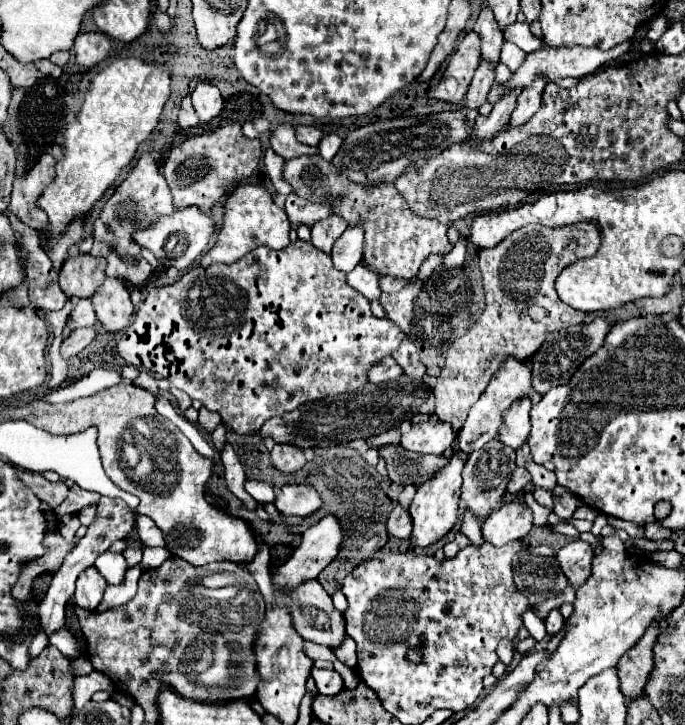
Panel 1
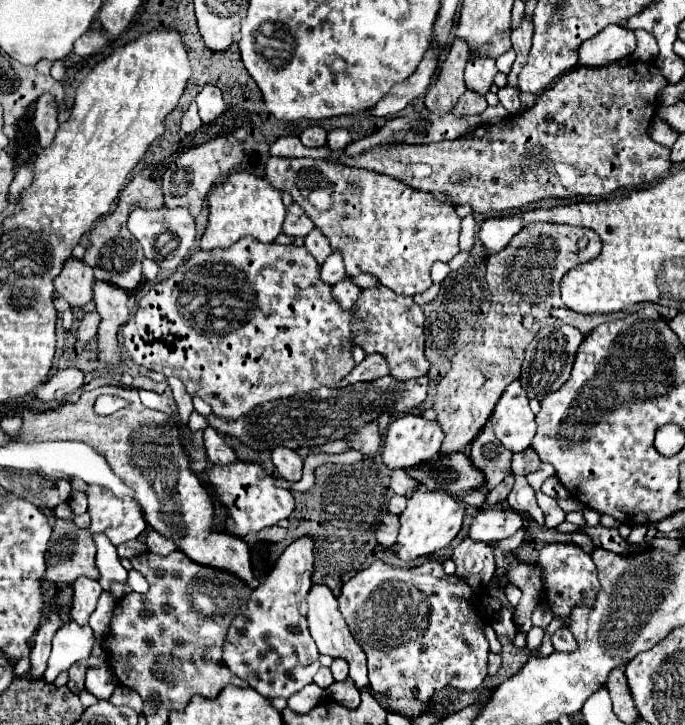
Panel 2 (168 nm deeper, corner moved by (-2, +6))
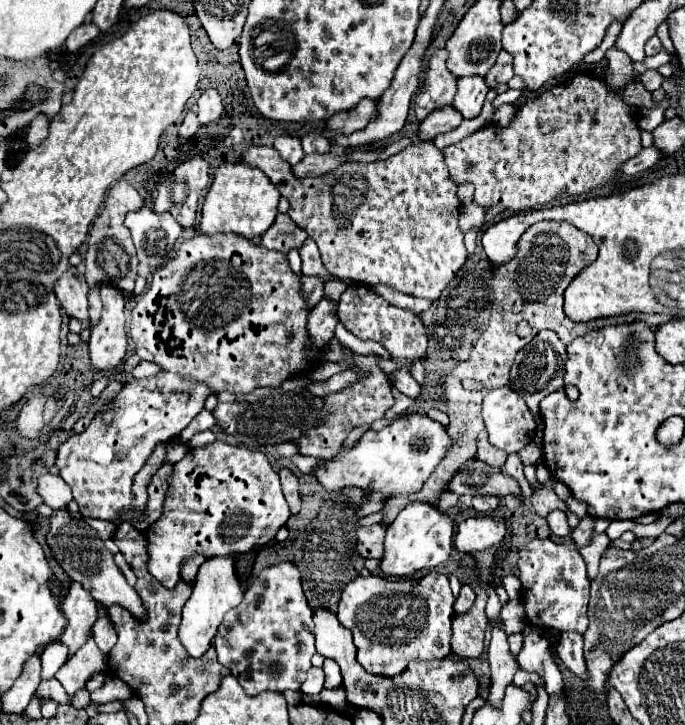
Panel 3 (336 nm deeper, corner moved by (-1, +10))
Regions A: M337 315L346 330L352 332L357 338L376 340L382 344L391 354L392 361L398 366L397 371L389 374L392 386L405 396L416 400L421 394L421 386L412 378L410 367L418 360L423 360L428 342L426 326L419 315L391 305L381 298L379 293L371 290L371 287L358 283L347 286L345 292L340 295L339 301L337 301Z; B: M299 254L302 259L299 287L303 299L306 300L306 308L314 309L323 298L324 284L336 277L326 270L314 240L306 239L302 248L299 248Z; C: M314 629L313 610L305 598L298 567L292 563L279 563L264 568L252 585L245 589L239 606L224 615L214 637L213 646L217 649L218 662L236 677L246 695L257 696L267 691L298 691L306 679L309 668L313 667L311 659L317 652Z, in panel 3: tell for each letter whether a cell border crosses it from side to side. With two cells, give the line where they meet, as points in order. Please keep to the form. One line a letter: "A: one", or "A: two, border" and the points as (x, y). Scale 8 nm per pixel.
A: one
B: two, border (302, 275), (317, 275), (325, 282)
C: one

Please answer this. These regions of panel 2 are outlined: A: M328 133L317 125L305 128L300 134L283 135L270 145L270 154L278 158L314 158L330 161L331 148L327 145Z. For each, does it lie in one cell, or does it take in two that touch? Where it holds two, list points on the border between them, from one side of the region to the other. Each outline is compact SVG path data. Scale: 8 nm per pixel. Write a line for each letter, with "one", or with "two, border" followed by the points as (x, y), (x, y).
A: two, border (299, 134), (299, 139), (305, 145), (312, 147), (326, 145)

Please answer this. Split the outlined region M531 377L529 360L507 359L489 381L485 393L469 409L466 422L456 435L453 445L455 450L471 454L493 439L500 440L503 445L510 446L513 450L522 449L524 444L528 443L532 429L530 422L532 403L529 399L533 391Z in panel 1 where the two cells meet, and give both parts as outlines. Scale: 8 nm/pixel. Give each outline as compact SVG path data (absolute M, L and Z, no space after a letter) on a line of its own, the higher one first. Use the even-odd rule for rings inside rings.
M507 359L491 378L491 381L489 381L485 393L469 409L466 422L463 423L461 431L456 435L453 445L455 450L471 454L475 450L483 448L487 442L498 439L504 410L509 409L517 398L530 395L533 391L531 377L531 364L529 360Z
M524 395L517 398L509 409L504 410L503 422L498 432L498 440L516 451L528 443L531 435L530 411L532 403L529 397L529 395Z

